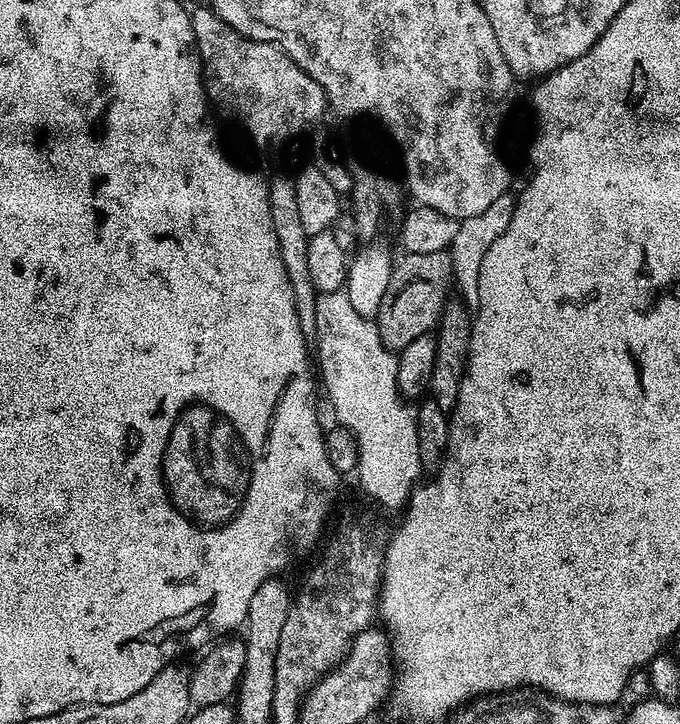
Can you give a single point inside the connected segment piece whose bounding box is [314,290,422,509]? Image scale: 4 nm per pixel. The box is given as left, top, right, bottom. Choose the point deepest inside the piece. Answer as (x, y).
(360, 373)

